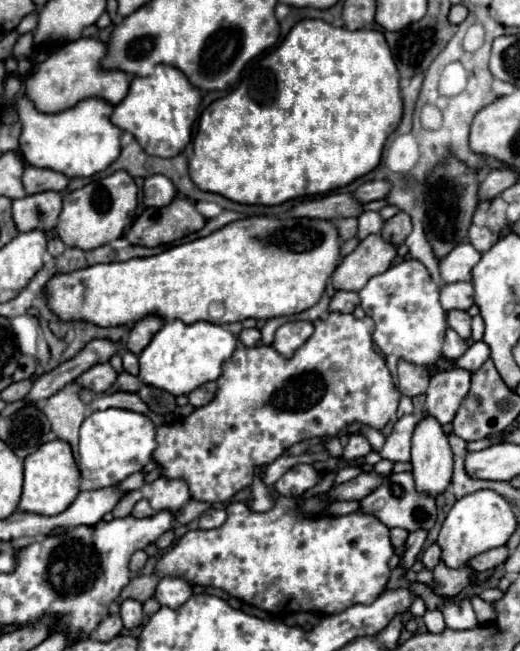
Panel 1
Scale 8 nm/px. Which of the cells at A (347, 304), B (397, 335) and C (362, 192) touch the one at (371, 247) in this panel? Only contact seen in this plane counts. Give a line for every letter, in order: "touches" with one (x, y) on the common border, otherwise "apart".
A: touches (347, 290)
B: touches (372, 277)
C: apart

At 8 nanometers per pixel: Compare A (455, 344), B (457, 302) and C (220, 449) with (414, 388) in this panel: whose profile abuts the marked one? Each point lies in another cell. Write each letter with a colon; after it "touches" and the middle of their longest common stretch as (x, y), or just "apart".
A: apart
B: apart
C: touches (398, 390)

